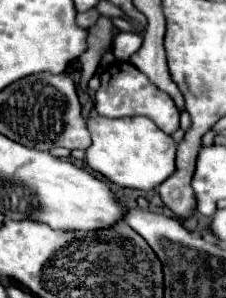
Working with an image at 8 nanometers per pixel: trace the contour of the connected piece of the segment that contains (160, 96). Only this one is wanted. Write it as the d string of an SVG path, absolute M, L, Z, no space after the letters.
M114 61L112 65L108 65L102 75L102 85L96 91L96 111L100 115L106 117L134 117L134 115L144 115L150 117L164 133L172 135L174 131L178 131L180 127L180 111L176 109L172 97L164 91L160 91L154 83L150 83L150 79L138 71L132 63L122 63L122 61Z

